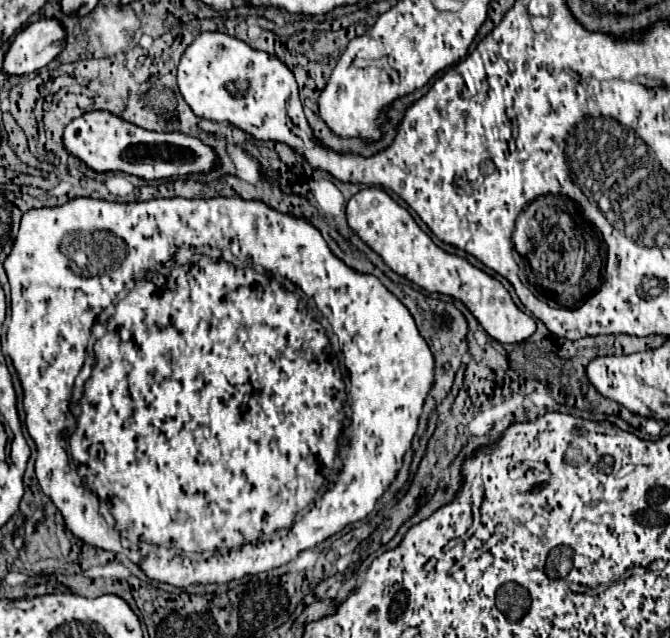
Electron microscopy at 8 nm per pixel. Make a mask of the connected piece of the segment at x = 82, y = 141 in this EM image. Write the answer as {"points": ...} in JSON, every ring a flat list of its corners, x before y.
{"points":[[94,110,82,114,80,118,74,118,64,130,64,146,70,154,80,158,94,172,118,170,144,180,160,180,178,174,190,174,190,170,208,172,214,168,216,160,212,148,202,144,198,138,180,132,144,130,108,110]]}

